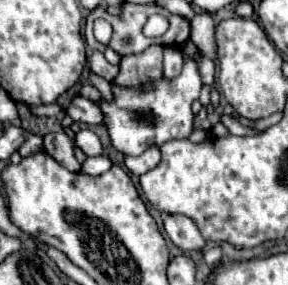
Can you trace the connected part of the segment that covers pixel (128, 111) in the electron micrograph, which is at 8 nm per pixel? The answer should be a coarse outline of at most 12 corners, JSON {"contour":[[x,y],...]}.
{"contour":[[201,76],[111,82],[99,102],[119,152],[189,138]]}

